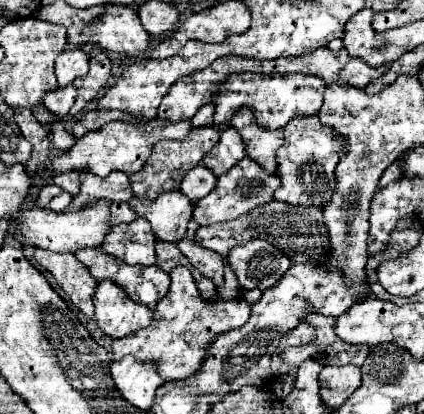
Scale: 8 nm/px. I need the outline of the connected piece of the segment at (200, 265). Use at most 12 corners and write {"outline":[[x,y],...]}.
{"outline":[[190,221],[188,235],[178,243],[182,255],[216,287],[224,283],[224,263],[196,243],[198,225]]}

